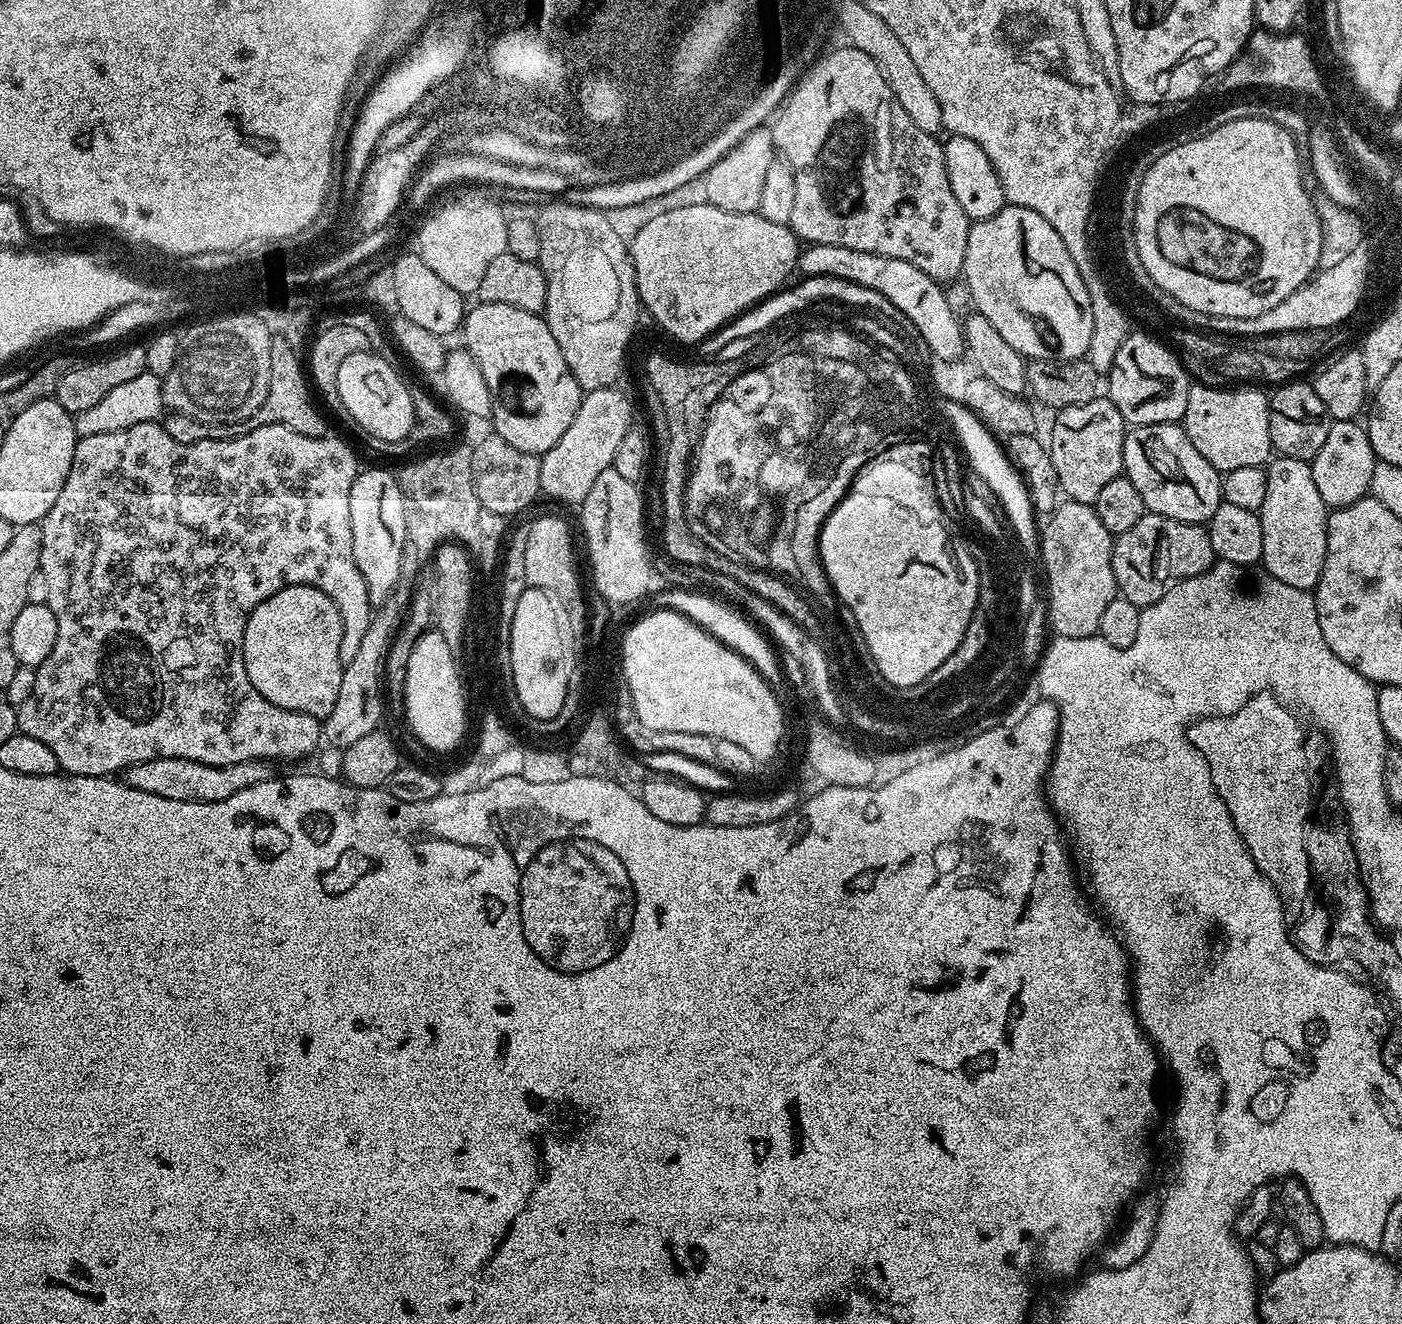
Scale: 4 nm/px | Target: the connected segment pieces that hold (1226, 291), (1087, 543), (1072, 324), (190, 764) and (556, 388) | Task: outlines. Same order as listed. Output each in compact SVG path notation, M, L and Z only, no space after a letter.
M1242 117L1240 120L1228 122L1211 130L1205 136L1196 137L1192 141L1168 149L1158 157L1144 172L1140 189L1137 192L1136 213L1133 216L1130 235L1135 240L1138 256L1146 274L1154 280L1159 291L1170 298L1182 302L1182 306L1190 306L1190 310L1198 310L1211 316L1226 318L1250 318L1270 310L1293 294L1298 285L1309 279L1317 271L1319 251L1322 250L1322 232L1316 214L1313 197L1304 189L1304 176L1300 173L1302 152L1295 137L1286 129L1269 118Z
M1065 499L1057 503L1047 517L1048 525L1039 533L1039 563L1044 563L1044 576L1048 579L1048 620L1053 633L1066 638L1094 636L1100 631L1102 613L1110 602L1117 599L1116 579L1112 569L1112 541L1106 526L1098 519L1095 507L1077 500Z
M1005 203L1004 208L998 210L990 218L975 221L968 229L962 280L968 283L968 292L972 295L973 302L976 303L973 304L975 311L990 318L990 326L994 326L994 330L998 330L998 334L1002 334L1002 338L1006 338L1006 342L1010 342L1010 346L1014 346L1014 350L1021 356L1028 360L1082 360L1087 357L1090 334L1094 334L1092 299L1086 290L1086 282L1082 278L1074 258L1070 258L1070 250L1066 250L1066 246L1062 246L1062 238L1058 238L1058 230L1054 230L1054 226L1050 226L1050 222L1046 222L1046 218L1042 218L1042 214L1038 214L1026 206Z
M154 758L123 769L122 780L134 790L158 794L158 798L174 798L174 802L213 804L230 798L230 794L238 794L238 790L246 790L250 786L258 786L258 782L273 779L272 768L273 765L267 760L236 762L230 766L210 766L194 762L190 758Z
M505 304L477 305L467 309L462 328L468 331L467 351L478 362L486 386L490 386L490 423L496 427L495 435L522 454L549 452L554 442L566 434L566 426L574 422L582 389L570 366L566 366L566 358L558 342L554 342L554 334L550 334L543 315Z

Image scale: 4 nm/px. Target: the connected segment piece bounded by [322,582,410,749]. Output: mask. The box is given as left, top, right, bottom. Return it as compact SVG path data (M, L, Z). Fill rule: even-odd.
M407 583L396 585L387 602L379 609L378 614L373 615L372 625L362 637L362 643L358 645L358 654L346 661L342 674L342 686L338 686L338 702L334 704L334 710L322 720L322 736L329 745L349 748L358 738L377 731L381 727L380 719L386 716L386 681L384 679L384 663L388 657L388 651L392 645L392 637L402 620L402 613L410 603L410 588Z

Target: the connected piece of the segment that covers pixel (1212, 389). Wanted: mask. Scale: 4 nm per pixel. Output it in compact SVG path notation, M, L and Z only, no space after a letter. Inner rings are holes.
M1199 382L1189 387L1182 421L1184 433L1194 442L1194 450L1221 474L1242 466L1267 465L1273 455L1268 396L1256 388L1259 387L1209 386Z

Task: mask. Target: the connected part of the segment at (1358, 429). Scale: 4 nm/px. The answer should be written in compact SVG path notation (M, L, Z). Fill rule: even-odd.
M1332 420L1330 434L1322 442L1322 450L1311 460L1314 486L1322 494L1322 502L1329 509L1348 508L1354 502L1364 499L1370 492L1370 478L1377 463L1374 450L1370 446L1367 427L1356 420Z

